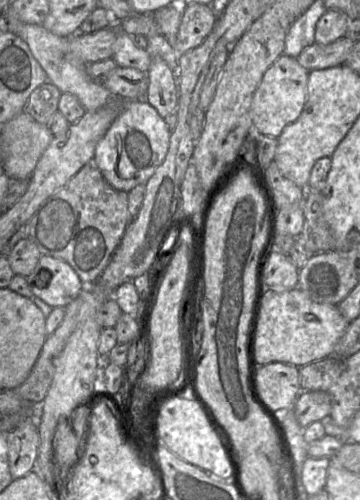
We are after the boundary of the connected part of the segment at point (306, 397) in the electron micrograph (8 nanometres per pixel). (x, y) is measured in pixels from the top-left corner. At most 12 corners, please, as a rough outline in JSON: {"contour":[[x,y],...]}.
{"contour":[[301,391],[293,404],[298,424],[306,428],[327,418],[331,396]]}

